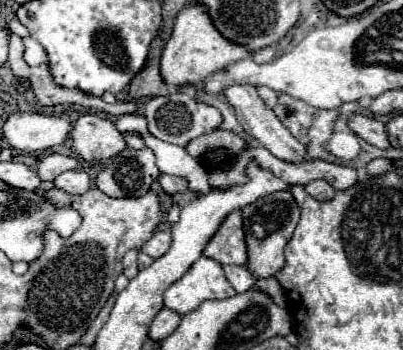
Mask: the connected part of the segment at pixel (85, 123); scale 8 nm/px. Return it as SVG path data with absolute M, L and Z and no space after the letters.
M82 115L74 121L70 133L70 149L86 163L98 163L102 159L120 153L126 143L112 125L112 121L98 115Z

